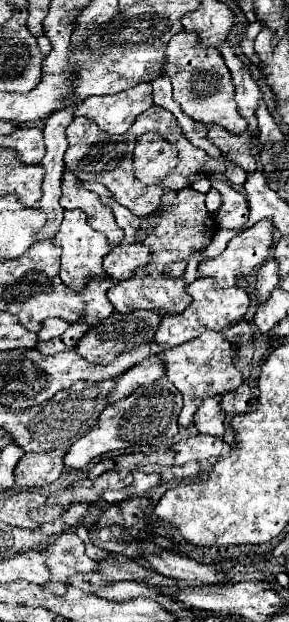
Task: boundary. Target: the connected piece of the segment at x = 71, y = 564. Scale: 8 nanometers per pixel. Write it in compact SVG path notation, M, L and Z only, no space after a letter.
M61 533L45 549L47 567L51 571L51 581L43 585L45 591L63 595L73 575L97 571L97 563L85 555L83 541L75 533Z

